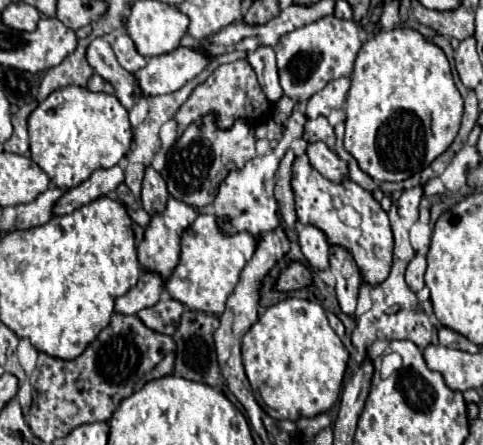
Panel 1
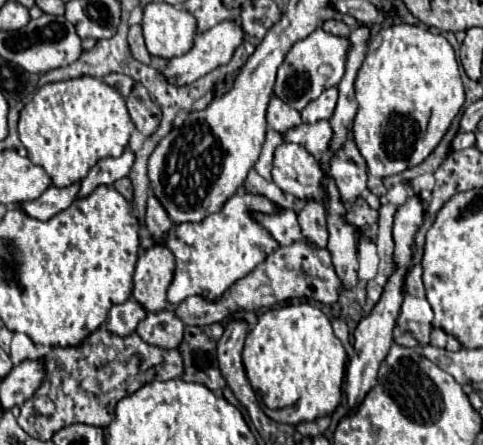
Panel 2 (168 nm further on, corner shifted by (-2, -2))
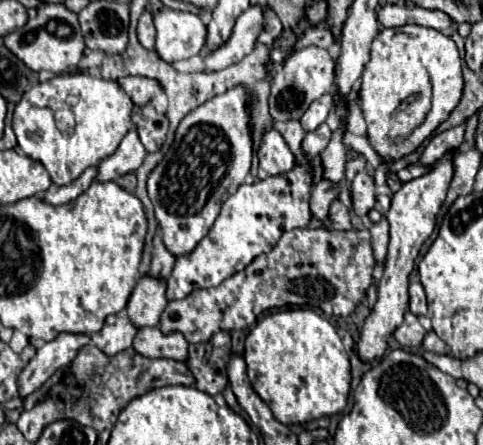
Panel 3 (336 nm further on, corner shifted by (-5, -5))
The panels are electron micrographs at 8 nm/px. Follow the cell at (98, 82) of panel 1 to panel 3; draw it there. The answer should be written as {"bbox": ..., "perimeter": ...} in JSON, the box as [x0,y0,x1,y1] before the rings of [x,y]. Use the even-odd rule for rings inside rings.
{"bbox":[118,77,162,105],"perimeter":[[[122,77],[118,81],[118,85],[128,93],[128,97],[134,101],[134,105],[144,105],[162,91],[158,81],[148,79],[148,77]]]}

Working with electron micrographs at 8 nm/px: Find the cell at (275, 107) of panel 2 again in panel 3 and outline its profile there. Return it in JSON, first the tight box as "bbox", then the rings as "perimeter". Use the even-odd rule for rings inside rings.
{"bbox":[166,121,312,299],"perimeter":[[[276,121],[274,129],[286,139],[292,153],[298,159],[298,165],[278,177],[266,177],[254,185],[240,185],[234,195],[226,199],[218,219],[214,221],[208,235],[186,255],[176,257],[176,265],[172,275],[166,281],[166,297],[184,299],[196,289],[210,289],[220,285],[224,279],[234,273],[246,269],[254,257],[272,251],[284,231],[306,227],[310,223],[310,191],[312,191],[312,171],[308,165],[302,165],[302,149],[300,141],[304,137],[304,129],[300,121]]]}

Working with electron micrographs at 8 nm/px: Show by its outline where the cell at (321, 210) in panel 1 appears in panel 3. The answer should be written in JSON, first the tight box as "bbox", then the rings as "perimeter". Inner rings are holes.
{"bbox":[258,129,296,175],"perimeter":[[[270,129],[264,135],[258,157],[264,175],[280,175],[296,167],[296,155],[288,149],[288,143],[276,129]]]}

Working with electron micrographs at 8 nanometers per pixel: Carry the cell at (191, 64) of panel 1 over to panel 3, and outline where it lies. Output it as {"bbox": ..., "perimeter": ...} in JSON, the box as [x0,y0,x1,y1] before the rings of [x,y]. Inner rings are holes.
{"bbox":[204,5,262,73],"perimeter":[[[252,5],[248,11],[244,11],[232,29],[232,37],[224,41],[224,45],[216,47],[214,51],[204,53],[204,73],[214,73],[220,69],[226,69],[234,63],[238,63],[242,57],[246,57],[256,43],[256,37],[262,31],[262,7]]]}

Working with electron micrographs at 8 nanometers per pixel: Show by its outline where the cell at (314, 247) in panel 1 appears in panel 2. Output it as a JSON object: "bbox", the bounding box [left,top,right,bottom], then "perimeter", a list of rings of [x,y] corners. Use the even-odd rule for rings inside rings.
{"bbox":[299,200,327,246],"perimeter":[[[307,200],[303,210],[299,212],[299,222],[303,236],[315,242],[317,246],[327,246],[327,222],[325,222],[325,208],[319,200]]]}

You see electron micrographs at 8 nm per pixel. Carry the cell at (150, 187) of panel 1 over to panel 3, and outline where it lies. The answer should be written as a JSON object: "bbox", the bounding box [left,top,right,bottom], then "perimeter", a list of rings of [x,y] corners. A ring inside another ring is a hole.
{"bbox":[148,233,176,277],"perimeter":[[[156,233],[154,235],[154,251],[152,251],[152,265],[150,265],[148,275],[152,275],[152,277],[170,277],[174,261],[176,261],[176,257],[166,249],[166,245],[162,241],[162,235]]]}

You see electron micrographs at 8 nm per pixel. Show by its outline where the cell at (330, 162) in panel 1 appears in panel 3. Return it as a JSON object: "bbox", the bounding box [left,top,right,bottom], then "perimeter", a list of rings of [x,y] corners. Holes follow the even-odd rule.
{"bbox":[352,173,376,217],"perimeter":[[[358,173],[352,181],[352,205],[358,217],[366,215],[376,203],[374,195],[374,179],[366,173]]]}

